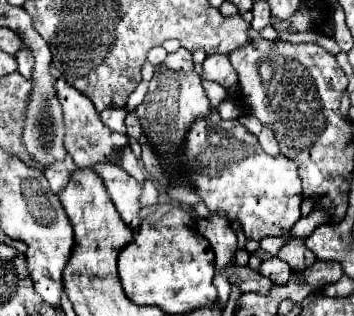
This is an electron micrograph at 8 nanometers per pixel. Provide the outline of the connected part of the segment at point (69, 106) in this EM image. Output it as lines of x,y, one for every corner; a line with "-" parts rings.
53,84
57,92
57,100
63,110
63,124
65,124
65,150
71,154
77,168
89,168
97,162
111,162
113,150
127,144
125,134
111,132
97,116
97,110
89,98
85,98
79,90
69,84

